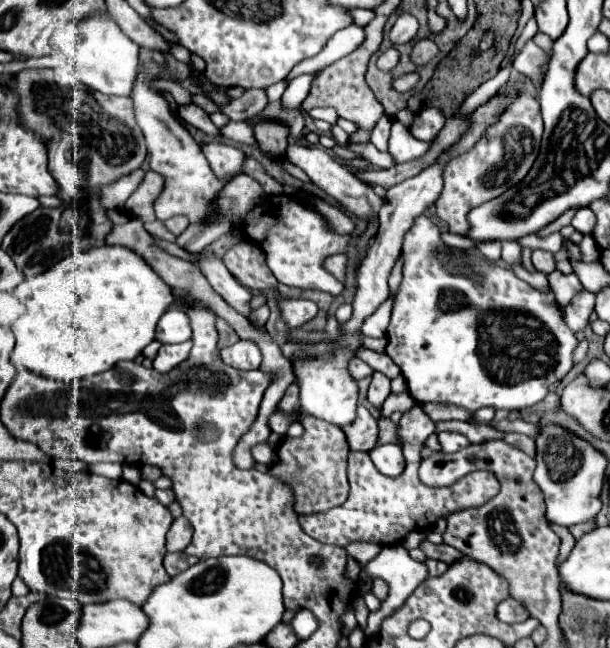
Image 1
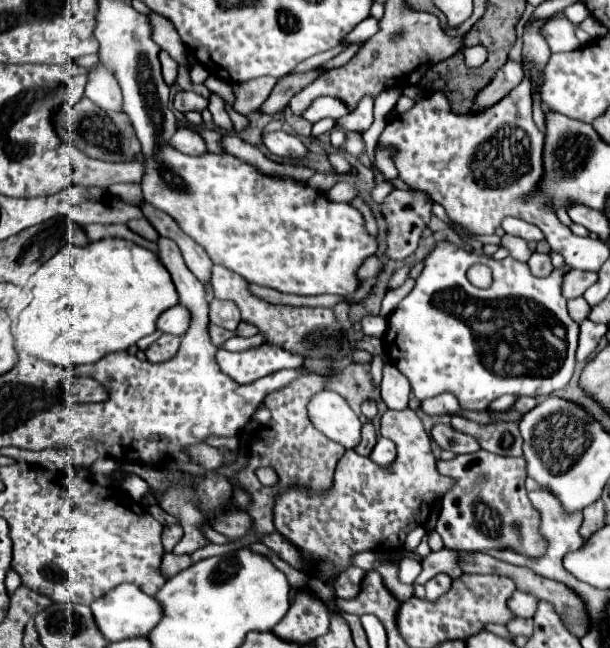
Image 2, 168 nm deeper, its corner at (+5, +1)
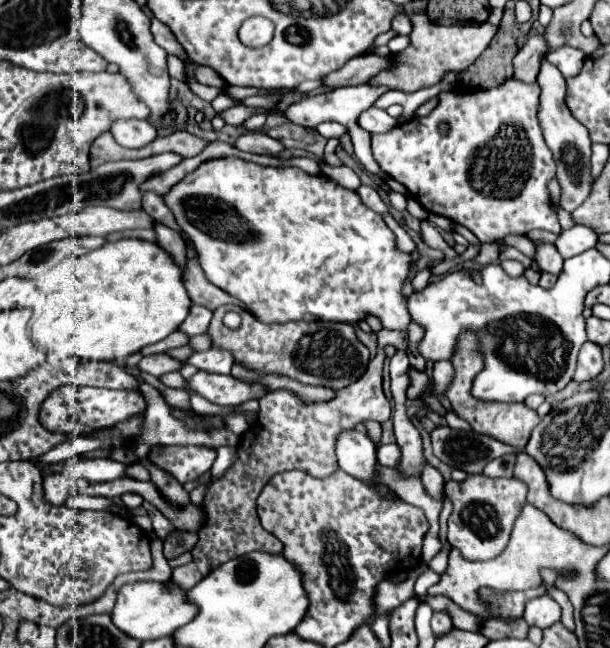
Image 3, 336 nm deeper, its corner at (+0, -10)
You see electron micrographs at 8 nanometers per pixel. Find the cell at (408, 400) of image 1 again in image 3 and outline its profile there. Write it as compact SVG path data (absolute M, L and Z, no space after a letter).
M377 332L377 356L369 362L367 372L353 382L351 386L337 392L335 400L319 402L319 404L303 404L295 394L287 390L271 392L259 398L259 420L237 446L237 460L225 474L207 484L201 508L205 510L205 520L199 528L199 542L191 550L193 560L185 568L173 570L173 582L185 590L193 588L199 580L203 580L213 568L219 564L233 560L241 554L263 550L269 554L281 554L283 544L269 532L263 530L257 518L257 496L263 486L279 472L285 470L303 470L311 472L315 478L331 476L339 464L335 456L337 436L345 430L353 429L364 420L377 420L383 424L391 416L389 400L381 388L381 372L385 362L385 346L407 348L407 332Z

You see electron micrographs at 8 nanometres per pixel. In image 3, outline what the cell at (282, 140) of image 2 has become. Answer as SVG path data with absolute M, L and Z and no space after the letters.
M245 132L235 142L237 150L255 152L255 154L273 154L279 156L283 152L283 146L279 140L263 134L263 132Z

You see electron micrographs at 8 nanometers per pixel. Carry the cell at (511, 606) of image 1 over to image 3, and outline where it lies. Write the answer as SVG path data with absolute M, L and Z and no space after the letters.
M545 594L527 602L523 618L529 626L537 626L543 630L549 628L549 624L557 624L561 620L561 606L551 596Z

